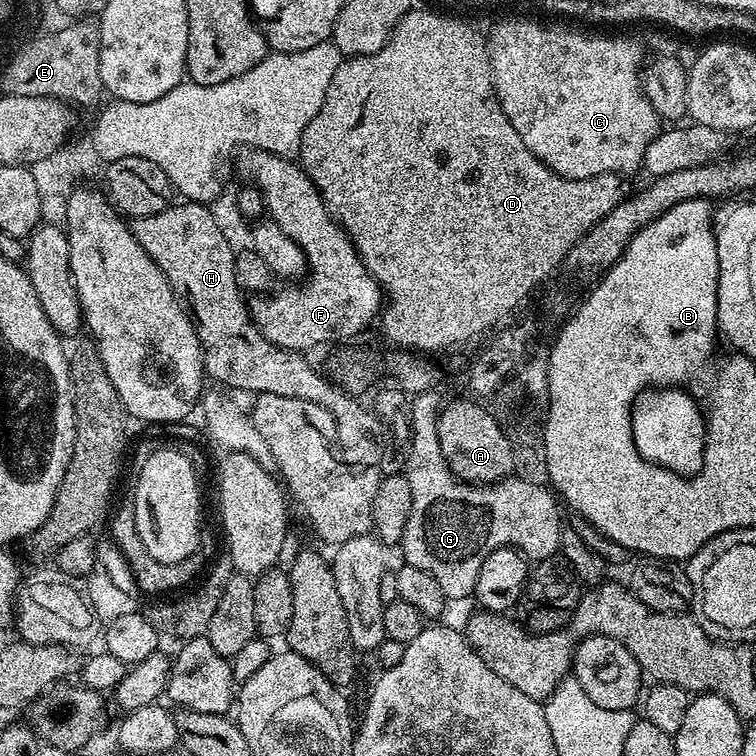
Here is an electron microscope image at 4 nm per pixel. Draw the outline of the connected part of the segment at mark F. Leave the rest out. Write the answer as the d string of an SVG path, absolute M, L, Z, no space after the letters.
M248 150L241 156L240 172L264 196L267 215L282 226L282 234L290 234L298 242L308 259L308 277L303 282L277 287L271 294L257 295L256 301L251 301L252 320L260 333L275 348L308 354L311 348L323 344L351 341L351 336L366 331L371 324L373 327L382 311L380 283L368 273L352 239L329 214L311 178L299 163L274 153Z

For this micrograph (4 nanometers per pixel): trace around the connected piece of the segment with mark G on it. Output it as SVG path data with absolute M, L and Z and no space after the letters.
M417 403L410 414L412 442L408 445L406 465L406 475L410 482L410 518L406 518L406 530L398 548L404 551L403 563L418 566L418 570L426 570L426 574L430 574L430 578L442 586L445 601L452 602L464 600L467 596L469 599L475 593L478 570L482 570L482 562L486 562L494 550L514 548L532 562L557 555L562 523L560 512L556 509L557 497L543 483L531 484L528 480L509 478L487 486L473 486L457 480L442 458L438 438L430 438L430 428L426 428L428 407L427 403Z

